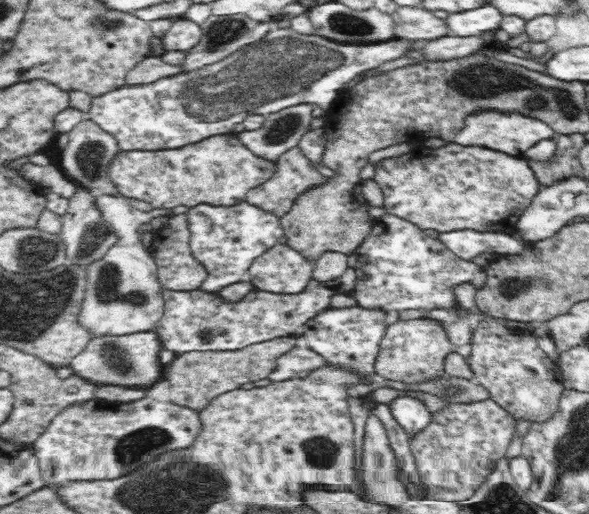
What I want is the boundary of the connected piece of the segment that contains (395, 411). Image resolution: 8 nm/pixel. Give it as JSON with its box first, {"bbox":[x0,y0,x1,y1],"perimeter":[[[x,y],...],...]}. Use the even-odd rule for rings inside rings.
{"bbox":[388,394,433,438],"perimeter":[[[400,394],[389,402],[388,409],[410,438],[433,421],[433,414],[426,409],[426,405],[412,396]]]}

